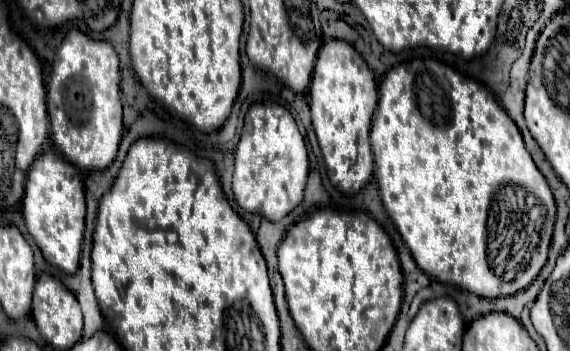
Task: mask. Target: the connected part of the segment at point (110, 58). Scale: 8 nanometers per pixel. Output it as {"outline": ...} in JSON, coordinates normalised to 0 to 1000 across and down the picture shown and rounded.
{"outline":[[[123,88],[116,100],[116,111],[109,117],[105,140],[98,145],[98,168],[95,168],[95,185],[91,185],[91,214],[88,214],[88,231],[84,231],[84,328],[88,328],[88,356],[91,356],[91,396],[95,407],[105,419],[105,436],[112,447],[119,447],[119,459],[126,459],[126,470],[133,470],[137,481],[147,481],[147,487],[182,487],[204,447],[204,430],[207,430],[207,407],[211,407],[211,390],[214,390],[214,288],[211,288],[211,208],[207,208],[207,157],[200,145],[200,134],[189,123],[189,117],[165,117],[165,111],[154,111],[147,94],[140,88]]]}

